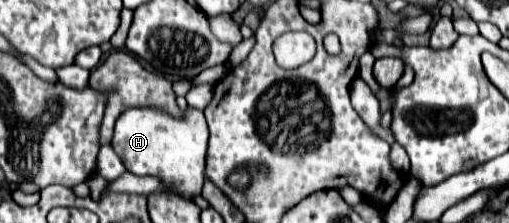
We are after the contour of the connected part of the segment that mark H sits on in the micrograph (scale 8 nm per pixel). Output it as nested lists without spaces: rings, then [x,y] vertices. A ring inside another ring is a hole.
[[[130,108],[116,120],[112,148],[124,162],[128,172],[136,176],[160,176],[184,198],[200,194],[202,190],[208,126],[200,110],[188,108],[186,120],[174,120],[172,116],[162,116],[162,112],[154,108]]]

